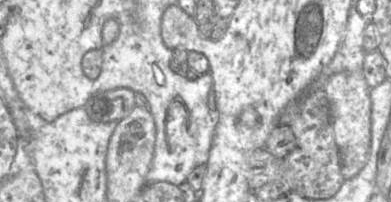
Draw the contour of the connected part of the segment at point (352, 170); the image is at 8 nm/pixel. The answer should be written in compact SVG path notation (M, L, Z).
M339 72L326 81L325 92L329 101L334 137L339 149L341 173L344 180L357 175L365 166L371 143L370 87L363 72Z

